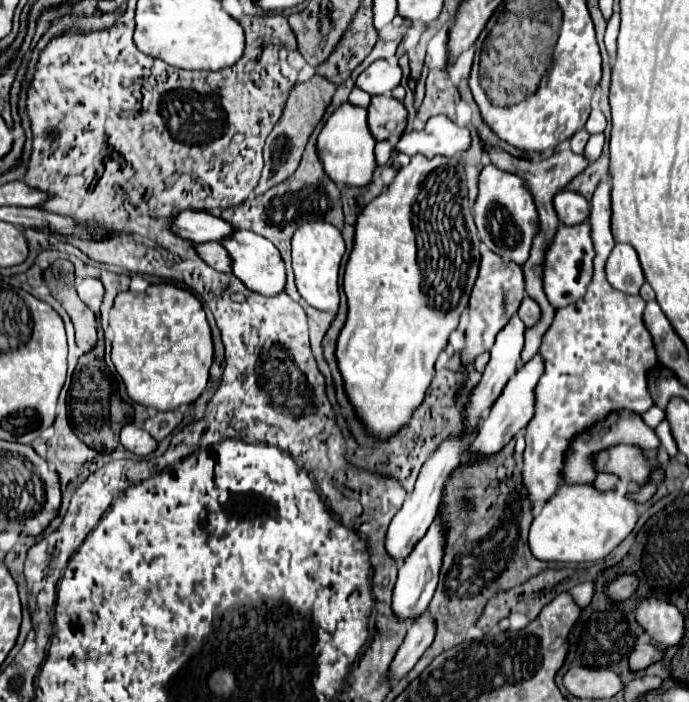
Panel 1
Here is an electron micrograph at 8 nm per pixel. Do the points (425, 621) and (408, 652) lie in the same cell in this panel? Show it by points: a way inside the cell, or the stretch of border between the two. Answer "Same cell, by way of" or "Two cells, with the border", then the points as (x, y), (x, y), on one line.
Same cell, by way of (415, 637)

